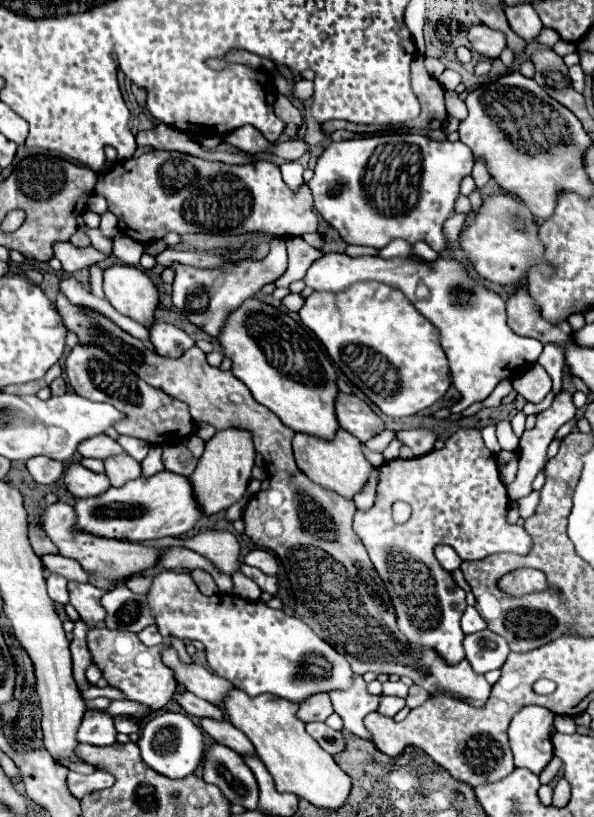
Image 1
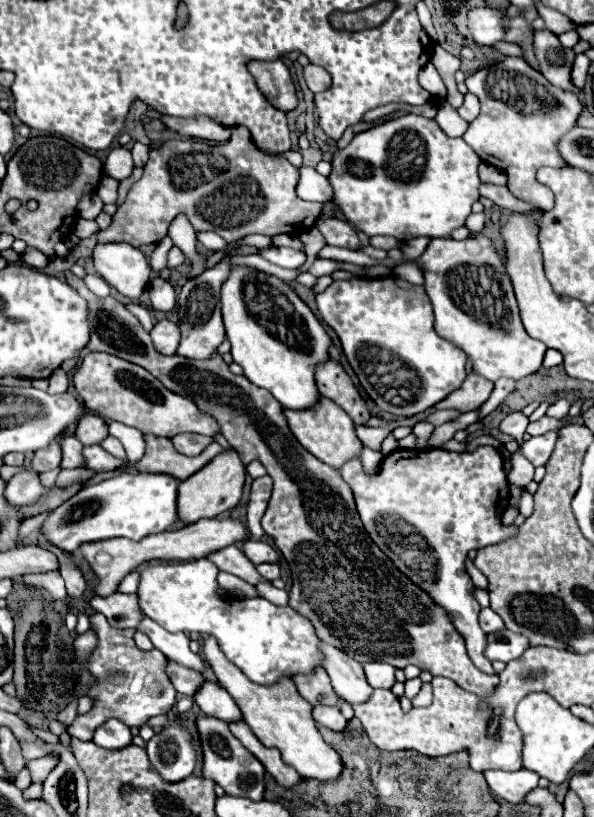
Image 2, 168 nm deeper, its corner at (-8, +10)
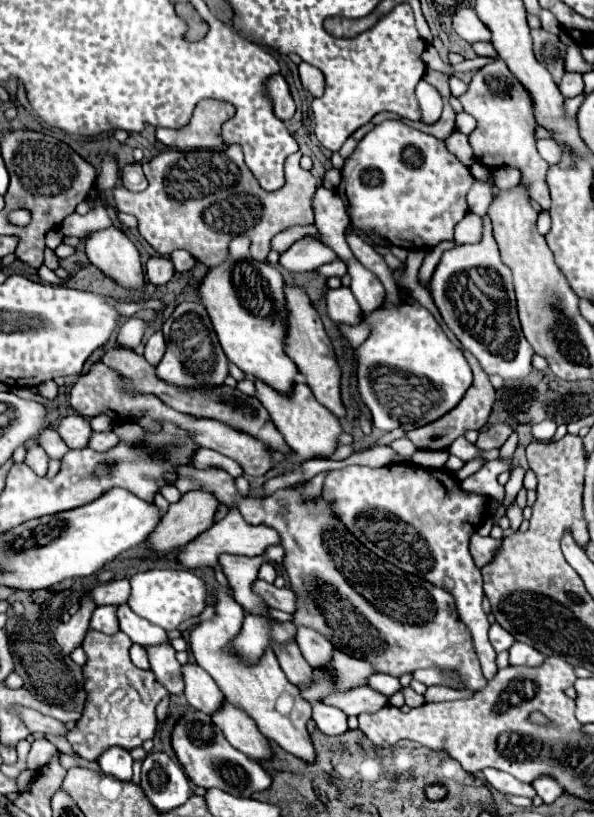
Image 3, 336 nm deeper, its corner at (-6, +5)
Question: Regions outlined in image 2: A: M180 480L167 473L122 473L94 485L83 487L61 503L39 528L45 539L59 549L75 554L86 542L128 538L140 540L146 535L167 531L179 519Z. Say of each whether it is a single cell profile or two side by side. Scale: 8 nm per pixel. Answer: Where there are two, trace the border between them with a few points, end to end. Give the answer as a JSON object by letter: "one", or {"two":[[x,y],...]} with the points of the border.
{"A":"one"}

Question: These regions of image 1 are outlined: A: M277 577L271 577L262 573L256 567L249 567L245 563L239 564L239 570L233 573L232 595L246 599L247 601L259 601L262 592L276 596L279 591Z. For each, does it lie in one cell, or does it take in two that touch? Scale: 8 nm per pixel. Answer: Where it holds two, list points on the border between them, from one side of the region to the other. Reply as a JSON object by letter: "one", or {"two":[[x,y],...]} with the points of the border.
{"A":{"two":[[239,570],[251,579],[263,591]]}}

